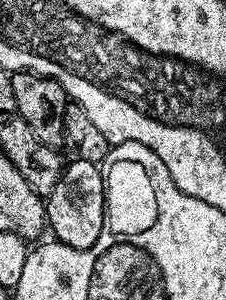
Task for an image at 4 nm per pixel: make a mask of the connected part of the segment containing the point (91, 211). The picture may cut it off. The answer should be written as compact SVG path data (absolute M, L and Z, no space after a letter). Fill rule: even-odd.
M73 158L71 162L65 166L54 189L46 197L44 205L46 227L49 232L52 230L56 234L53 235L55 242L65 243L74 249L90 249L90 245L94 245L94 241L98 241L104 224L104 173L97 164L90 161Z

